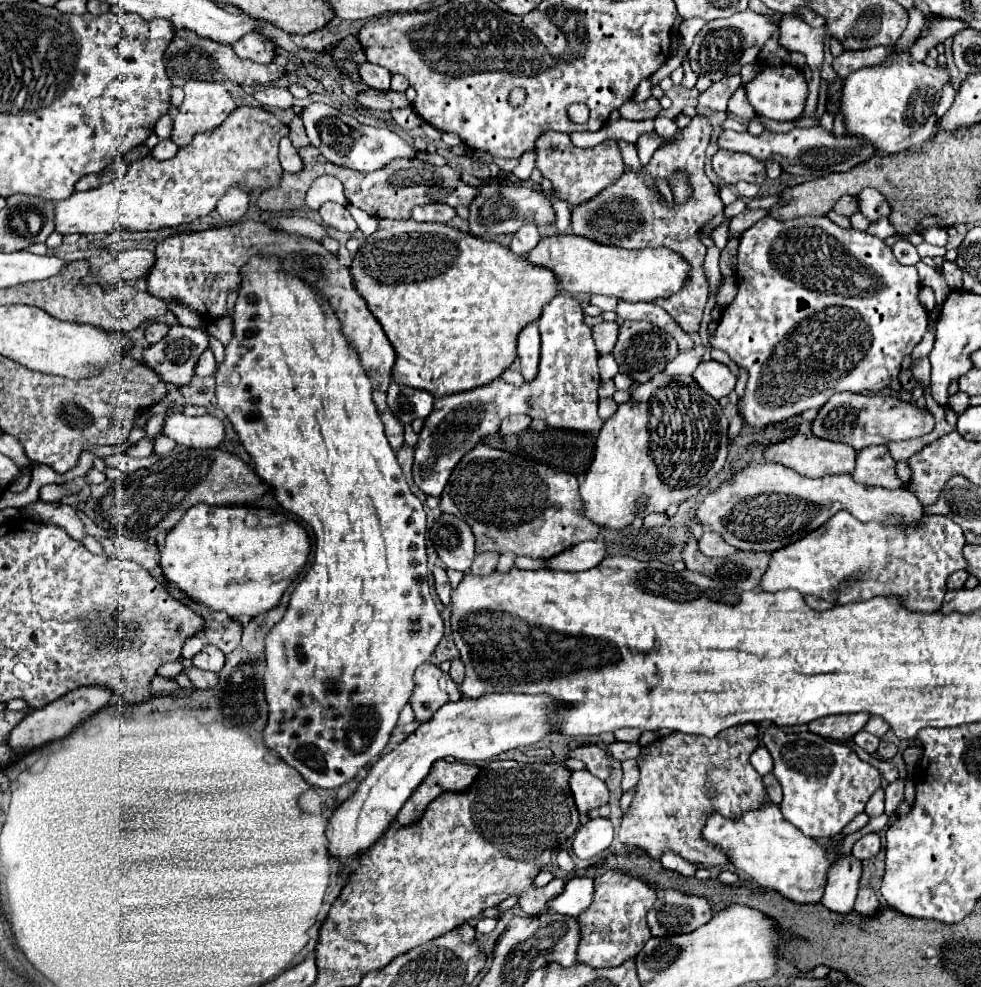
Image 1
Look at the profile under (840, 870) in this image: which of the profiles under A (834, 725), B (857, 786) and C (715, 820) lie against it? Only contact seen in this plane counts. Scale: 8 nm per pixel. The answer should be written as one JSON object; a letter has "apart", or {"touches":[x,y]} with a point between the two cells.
{"A":"apart","B":"apart","C":{"touches":[828,875]}}

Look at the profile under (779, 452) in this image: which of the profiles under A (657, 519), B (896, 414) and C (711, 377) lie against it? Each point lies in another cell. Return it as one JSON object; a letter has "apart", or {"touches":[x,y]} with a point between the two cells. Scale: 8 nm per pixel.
{"A":"apart","B":{"touches":[835,441]},"C":"apart"}

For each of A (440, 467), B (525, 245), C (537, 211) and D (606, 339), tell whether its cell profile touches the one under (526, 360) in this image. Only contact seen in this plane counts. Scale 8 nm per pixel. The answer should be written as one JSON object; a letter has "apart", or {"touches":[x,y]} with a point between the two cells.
{"A":{"touches":[539,353]},"B":"apart","C":"apart","D":"apart"}

